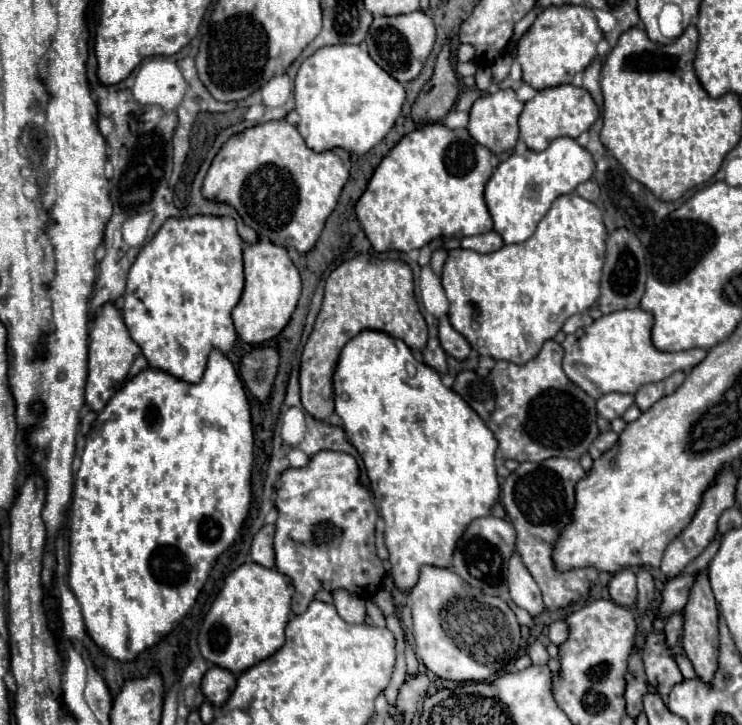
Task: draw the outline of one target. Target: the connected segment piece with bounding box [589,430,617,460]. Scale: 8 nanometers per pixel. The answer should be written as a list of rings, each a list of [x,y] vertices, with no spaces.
[[[613,430],[601,432],[601,434],[593,440],[593,444],[589,446],[589,454],[591,454],[591,458],[593,458],[593,460],[599,458],[599,456],[601,456],[605,450],[609,450],[615,442],[617,442],[617,434],[615,434]]]

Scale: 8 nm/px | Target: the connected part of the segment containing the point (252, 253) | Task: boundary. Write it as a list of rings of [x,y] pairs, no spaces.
[[[259,240],[243,248],[245,288],[239,304],[233,308],[233,324],[239,338],[247,344],[259,344],[277,336],[289,322],[301,296],[301,276],[287,250],[269,240]]]

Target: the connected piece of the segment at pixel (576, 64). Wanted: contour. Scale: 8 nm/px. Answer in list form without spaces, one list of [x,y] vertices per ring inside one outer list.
[[[563,4],[543,8],[517,44],[517,60],[523,68],[523,80],[535,90],[571,82],[573,76],[585,70],[597,56],[595,46],[601,38],[603,32],[589,6]]]

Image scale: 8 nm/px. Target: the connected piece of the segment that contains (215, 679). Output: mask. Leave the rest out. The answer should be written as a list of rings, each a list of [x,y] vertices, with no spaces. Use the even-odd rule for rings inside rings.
[[[213,666],[207,670],[207,674],[203,676],[203,694],[207,696],[207,700],[215,706],[223,706],[223,702],[231,696],[231,690],[235,688],[235,674],[229,672],[227,668],[219,668]]]

